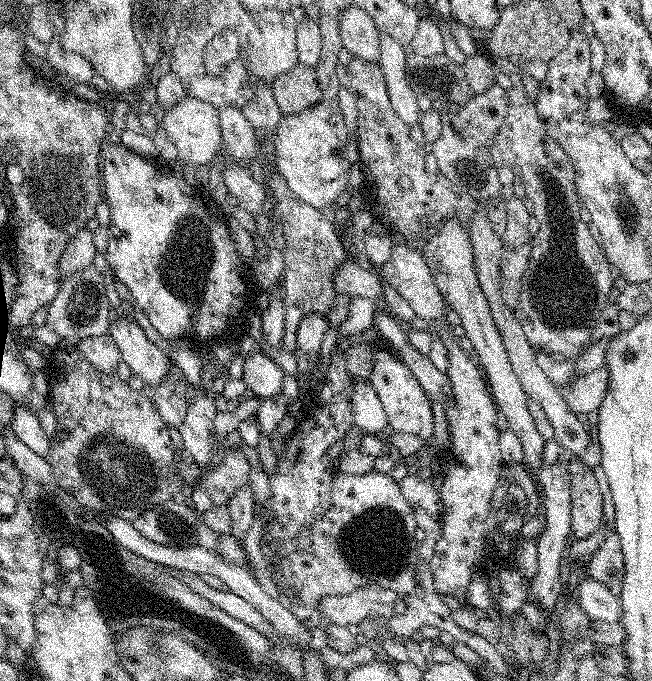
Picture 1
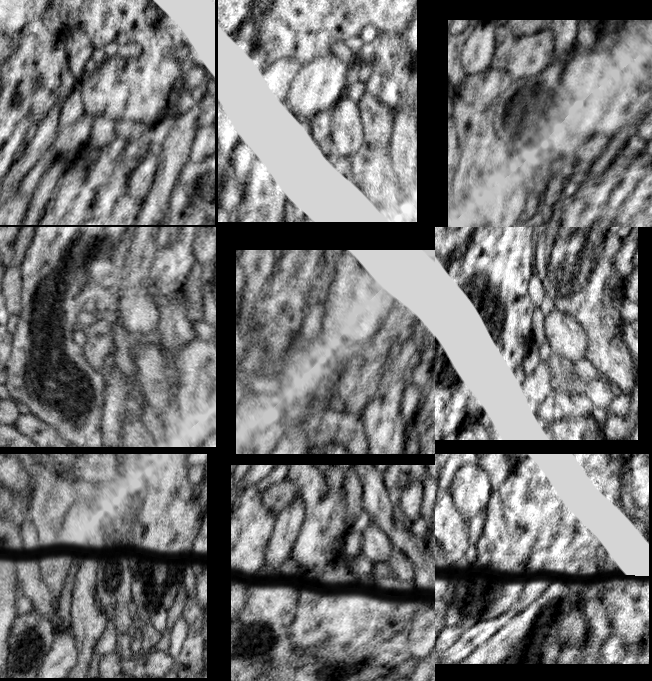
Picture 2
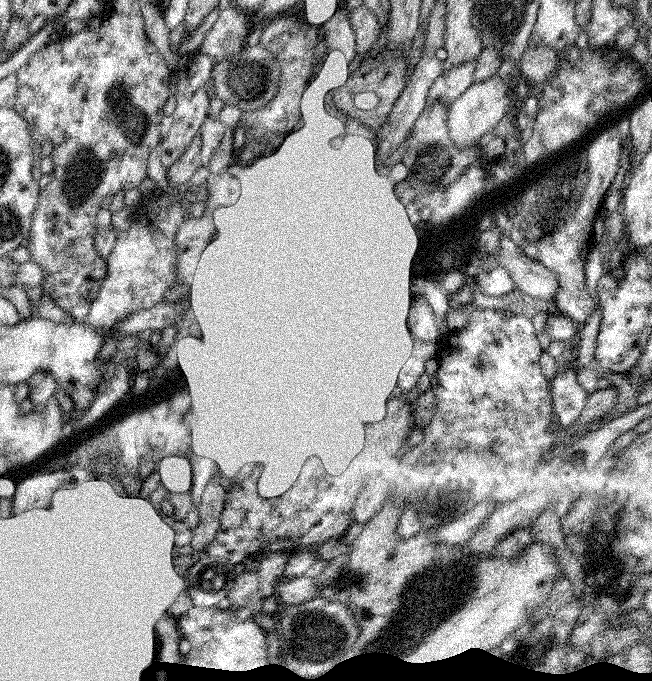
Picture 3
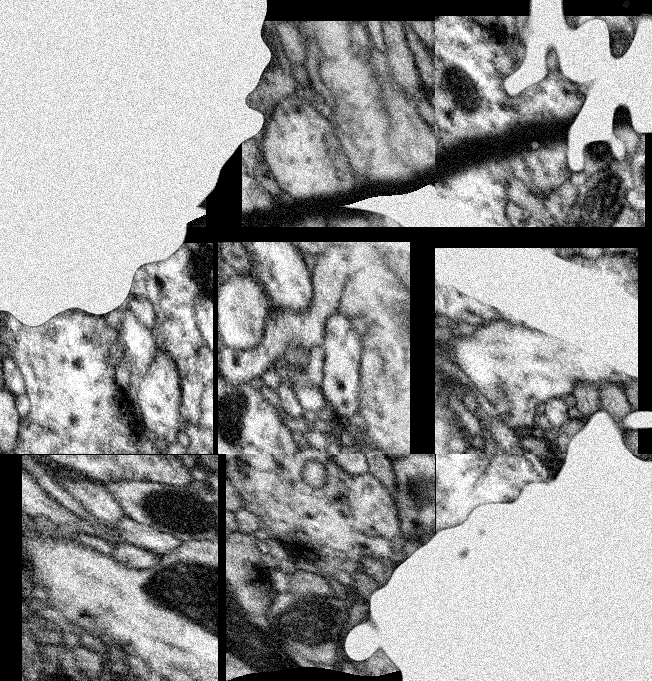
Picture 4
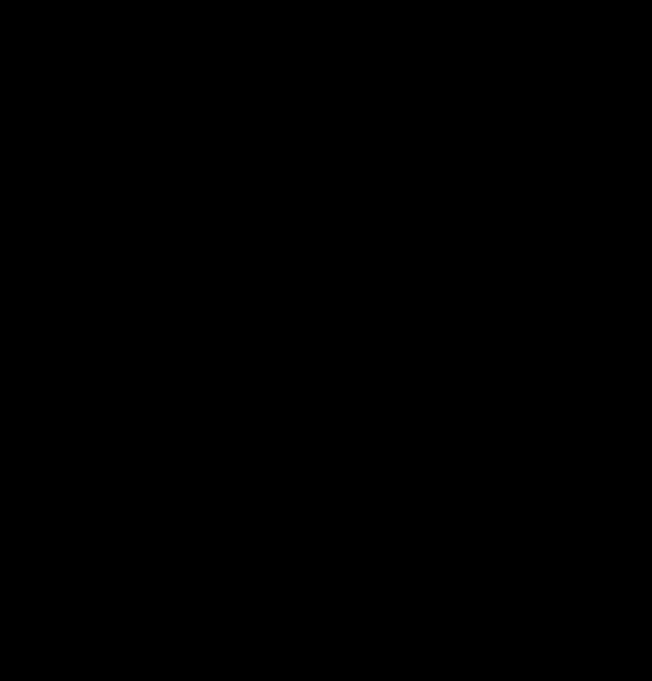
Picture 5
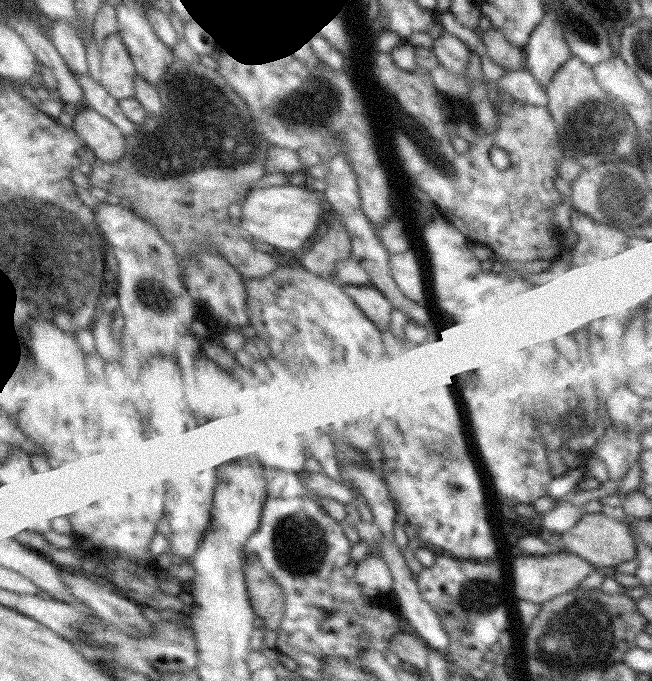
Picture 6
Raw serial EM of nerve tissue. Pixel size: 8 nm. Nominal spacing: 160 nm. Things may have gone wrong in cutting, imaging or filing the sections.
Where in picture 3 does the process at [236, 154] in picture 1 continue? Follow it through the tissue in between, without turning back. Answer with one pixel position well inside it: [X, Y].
[450, 86]

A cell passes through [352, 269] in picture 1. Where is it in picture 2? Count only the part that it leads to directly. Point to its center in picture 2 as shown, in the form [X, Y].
[327, 426]

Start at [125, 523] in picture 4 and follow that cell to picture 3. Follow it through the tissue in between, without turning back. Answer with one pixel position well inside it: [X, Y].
[462, 530]

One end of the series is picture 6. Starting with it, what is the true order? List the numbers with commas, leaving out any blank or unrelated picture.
6, 4, 3, 2, 1

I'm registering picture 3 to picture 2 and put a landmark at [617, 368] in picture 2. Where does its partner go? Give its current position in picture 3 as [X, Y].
[570, 310]

